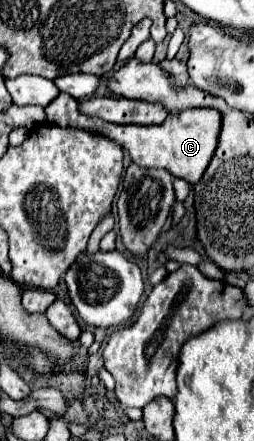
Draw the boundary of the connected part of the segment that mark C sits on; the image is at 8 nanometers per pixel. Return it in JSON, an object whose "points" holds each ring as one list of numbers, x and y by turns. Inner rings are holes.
{"points":[[60,93,46,107,46,115,50,123,62,127,70,123,72,127,104,133,106,137,118,141,130,155,130,159,140,167,160,167,170,171,174,177,182,177,190,183,200,181,200,177,204,175,218,145,220,131,220,113,216,109,184,109,176,115,168,115,162,125,112,125,108,121,100,121,98,117,88,117,80,113,78,101,74,97,68,97,68,93]]}

